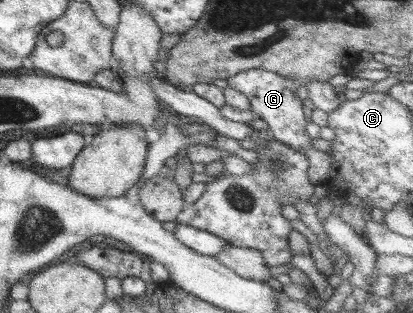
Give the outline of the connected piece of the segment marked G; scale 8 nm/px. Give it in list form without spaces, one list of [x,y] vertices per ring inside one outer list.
[[[250,69],[238,73],[230,77],[227,82],[228,87],[236,89],[238,93],[242,93],[250,101],[250,111],[254,115],[258,115],[262,121],[266,121],[268,130],[271,135],[275,136],[273,140],[282,143],[293,151],[302,152],[302,155],[308,159],[310,183],[319,185],[328,179],[332,158],[328,152],[324,153],[315,149],[313,139],[306,132],[307,117],[302,111],[302,100],[296,94],[298,87],[300,87],[299,83],[264,69]]]

